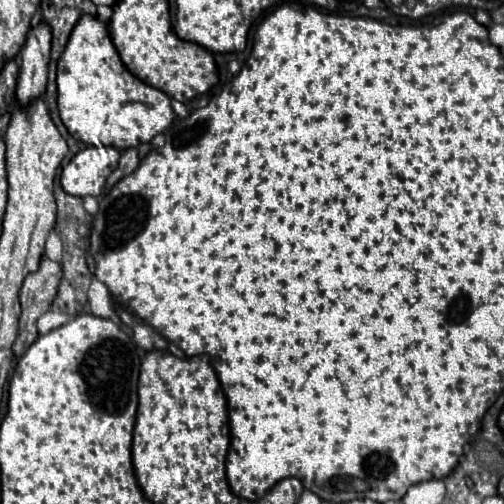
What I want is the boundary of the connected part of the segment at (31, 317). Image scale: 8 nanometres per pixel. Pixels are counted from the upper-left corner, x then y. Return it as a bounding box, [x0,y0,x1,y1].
[14,256,62,358]

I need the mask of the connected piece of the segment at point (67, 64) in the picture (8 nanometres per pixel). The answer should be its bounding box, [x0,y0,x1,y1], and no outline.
[58,14,174,152]

